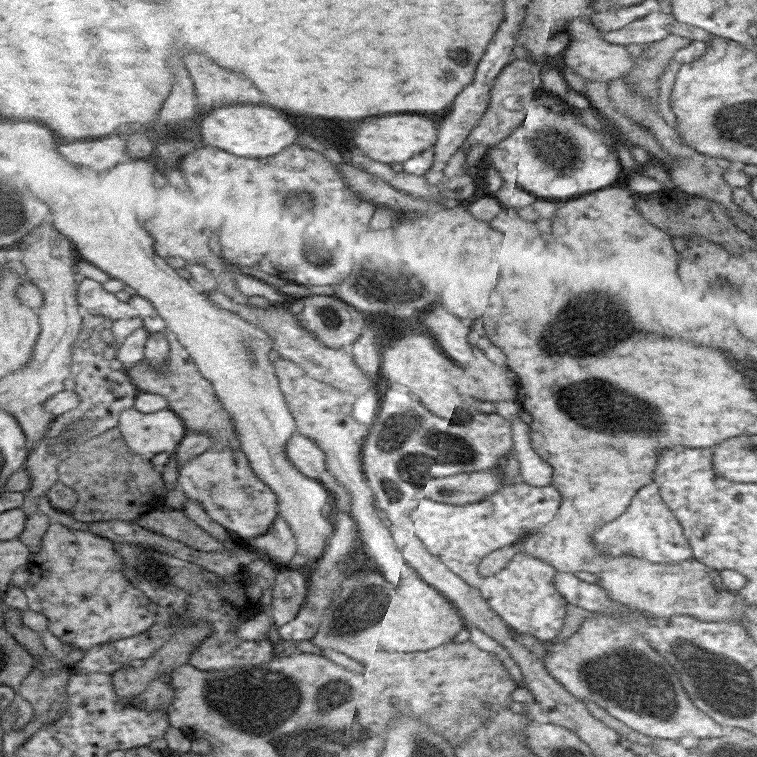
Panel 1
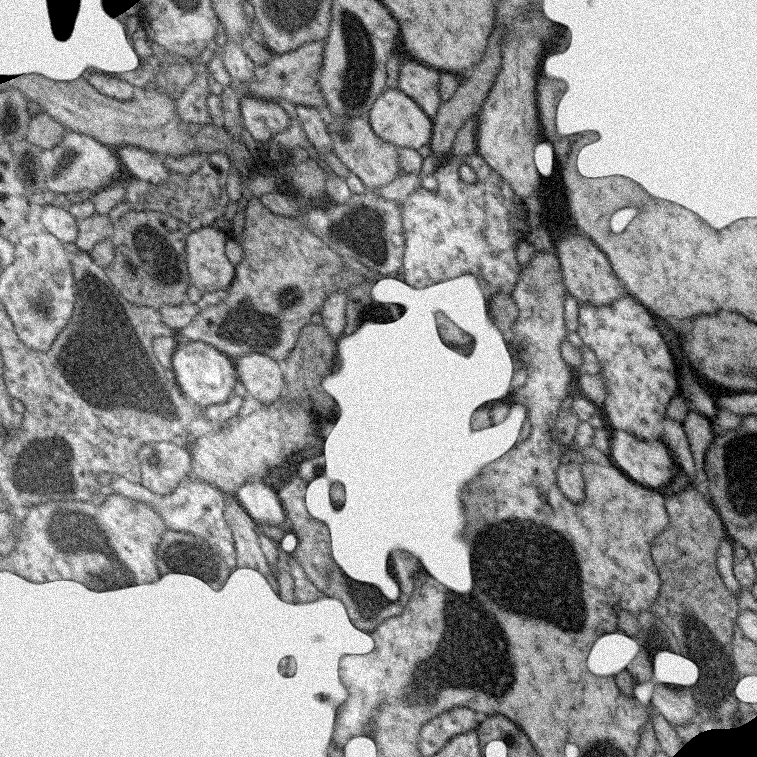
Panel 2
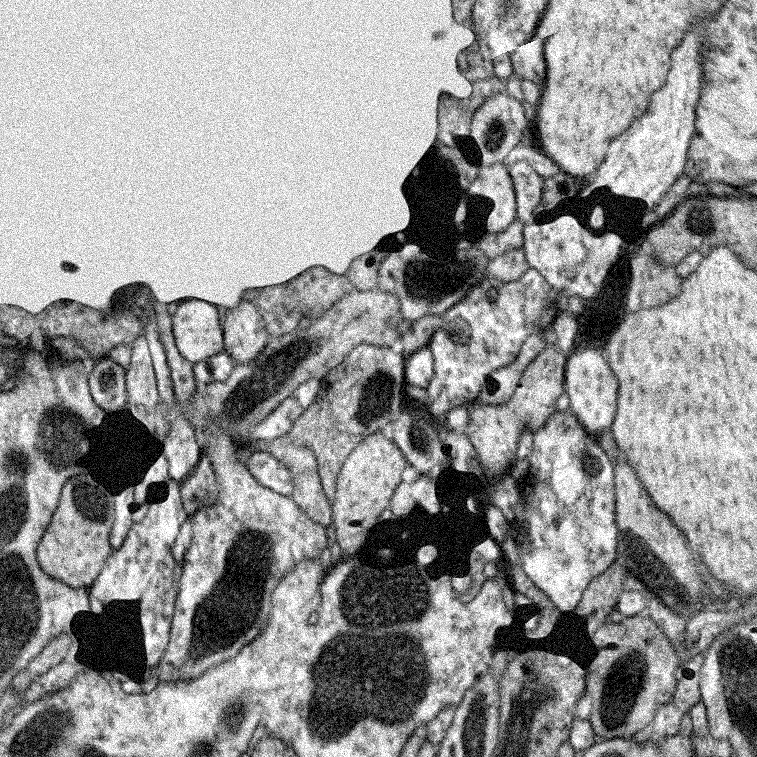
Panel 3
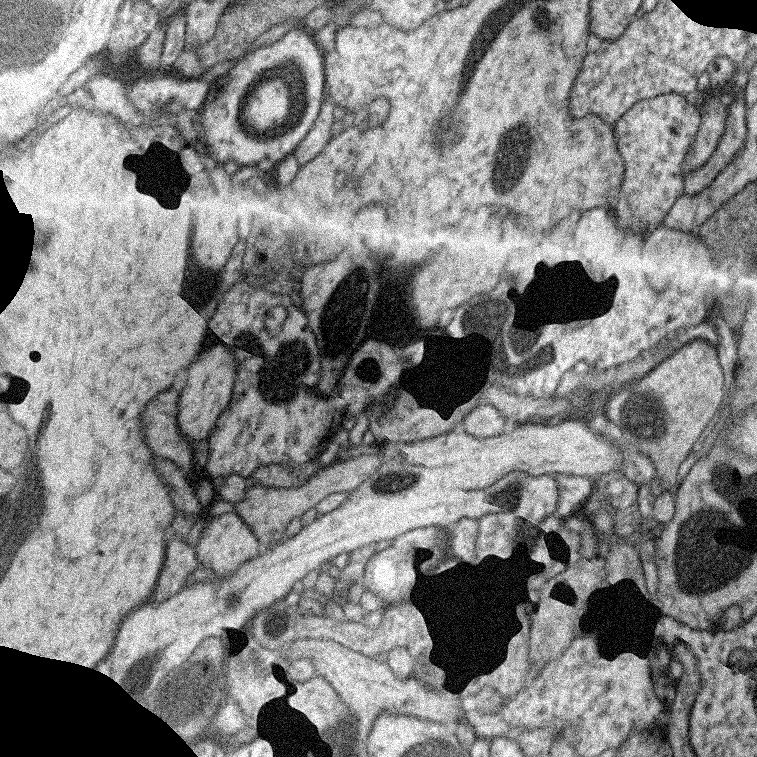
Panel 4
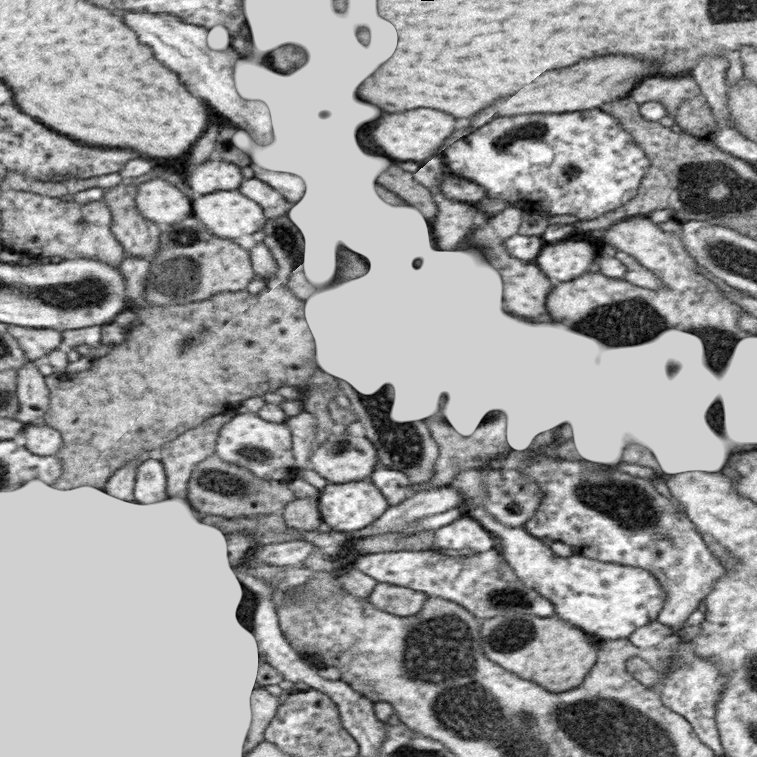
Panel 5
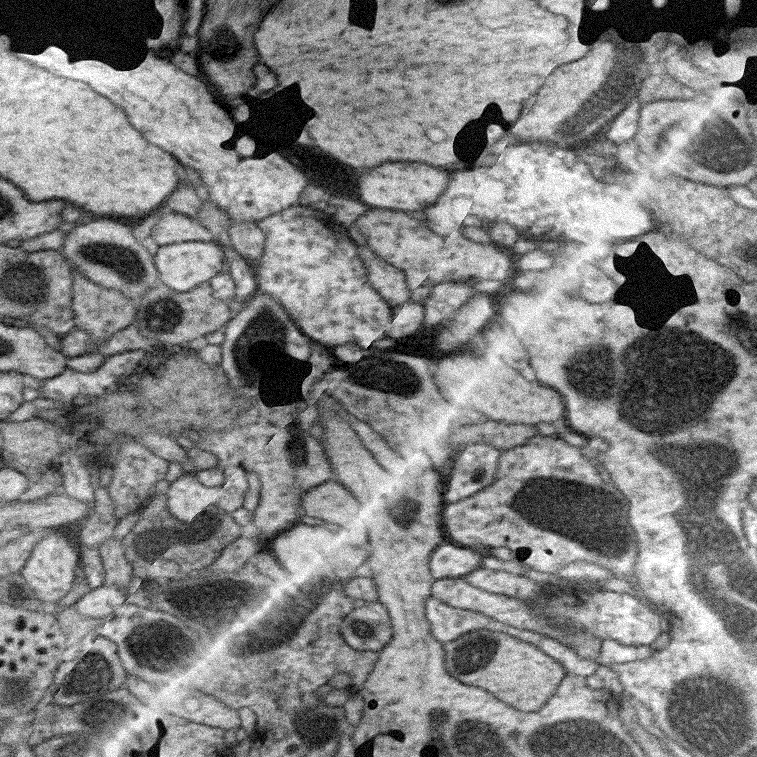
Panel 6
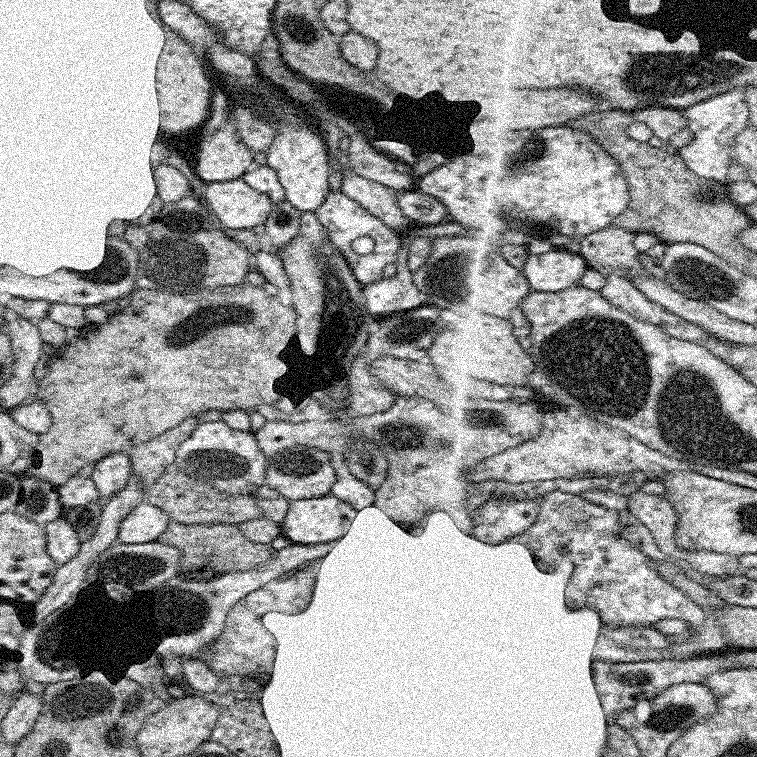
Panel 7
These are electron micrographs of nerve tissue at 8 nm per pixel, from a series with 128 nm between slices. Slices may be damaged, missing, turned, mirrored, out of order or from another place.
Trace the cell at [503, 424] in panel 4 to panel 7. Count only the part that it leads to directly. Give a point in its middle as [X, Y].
[297, 473]

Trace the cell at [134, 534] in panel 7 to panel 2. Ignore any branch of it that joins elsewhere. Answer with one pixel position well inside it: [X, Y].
[63, 226]

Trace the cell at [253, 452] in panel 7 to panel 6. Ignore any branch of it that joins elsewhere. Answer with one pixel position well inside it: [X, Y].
[189, 500]

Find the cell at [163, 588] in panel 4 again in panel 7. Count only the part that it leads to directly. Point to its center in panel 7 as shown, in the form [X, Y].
[223, 158]

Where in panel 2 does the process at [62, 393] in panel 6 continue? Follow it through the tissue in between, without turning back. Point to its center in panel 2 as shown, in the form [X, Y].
[264, 121]

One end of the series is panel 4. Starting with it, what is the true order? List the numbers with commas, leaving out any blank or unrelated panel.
4, 1, 2, 6, 3, 5, 7

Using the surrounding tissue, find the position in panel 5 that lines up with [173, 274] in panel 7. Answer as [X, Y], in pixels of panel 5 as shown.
[177, 288]

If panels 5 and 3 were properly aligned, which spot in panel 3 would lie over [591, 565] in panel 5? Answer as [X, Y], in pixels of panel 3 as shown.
[164, 581]

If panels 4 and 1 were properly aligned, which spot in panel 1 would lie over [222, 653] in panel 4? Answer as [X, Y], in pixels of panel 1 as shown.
[33, 224]

